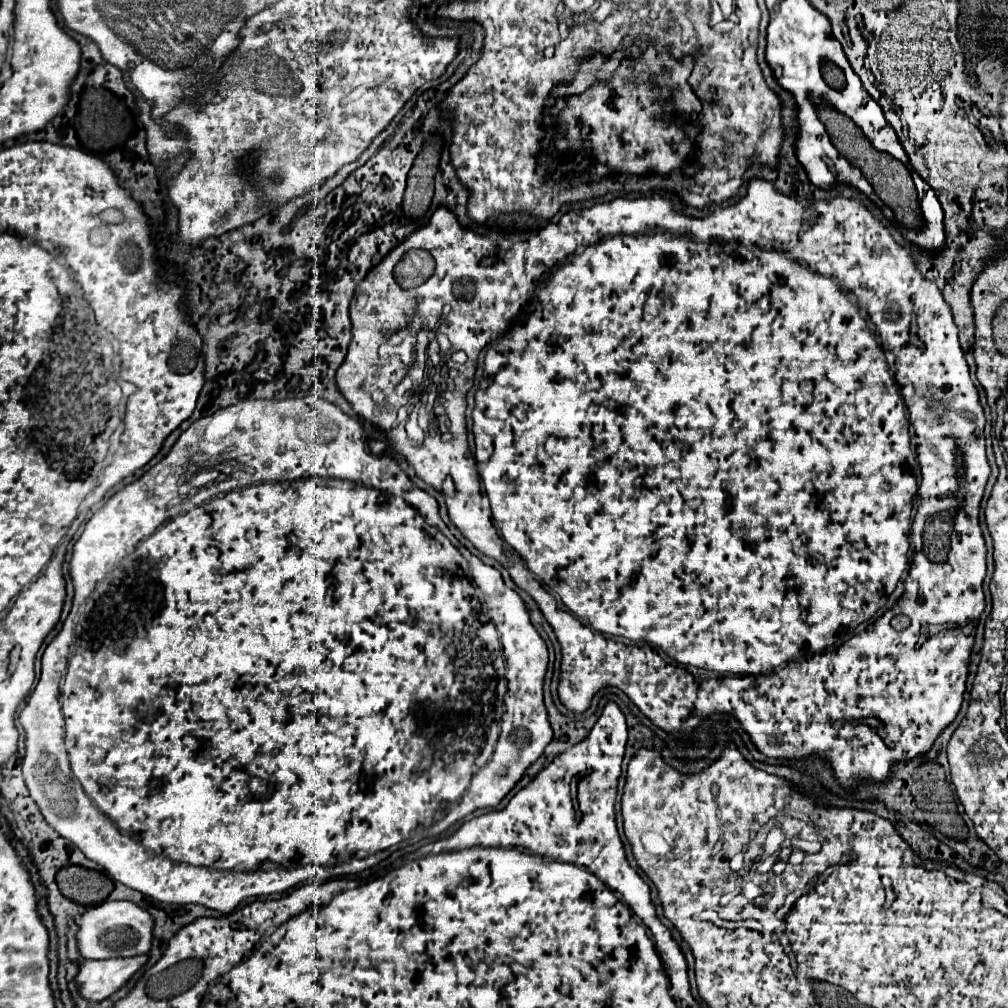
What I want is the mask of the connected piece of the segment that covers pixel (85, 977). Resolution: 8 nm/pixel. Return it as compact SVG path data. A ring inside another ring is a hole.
M148 956L88 960L78 964L76 986L88 1002L102 1002L118 988L122 988L148 960Z

